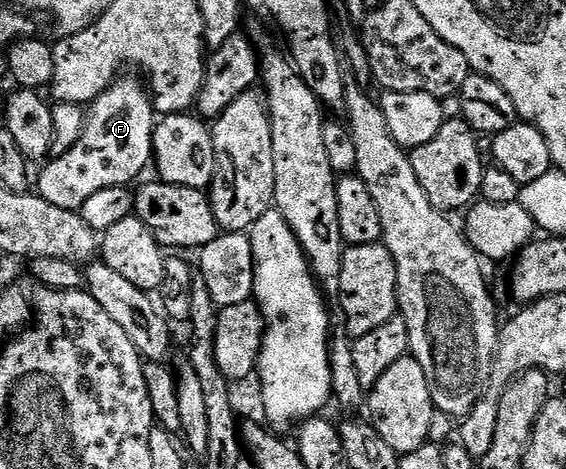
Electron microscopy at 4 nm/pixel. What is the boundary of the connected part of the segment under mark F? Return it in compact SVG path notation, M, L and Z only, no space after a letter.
M126 77L116 79L110 89L91 102L86 112L81 141L77 141L65 157L51 159L39 175L37 194L49 201L49 205L57 205L57 209L82 212L85 201L89 201L93 193L134 184L153 159L151 138L155 132L157 112L140 80L138 83Z

